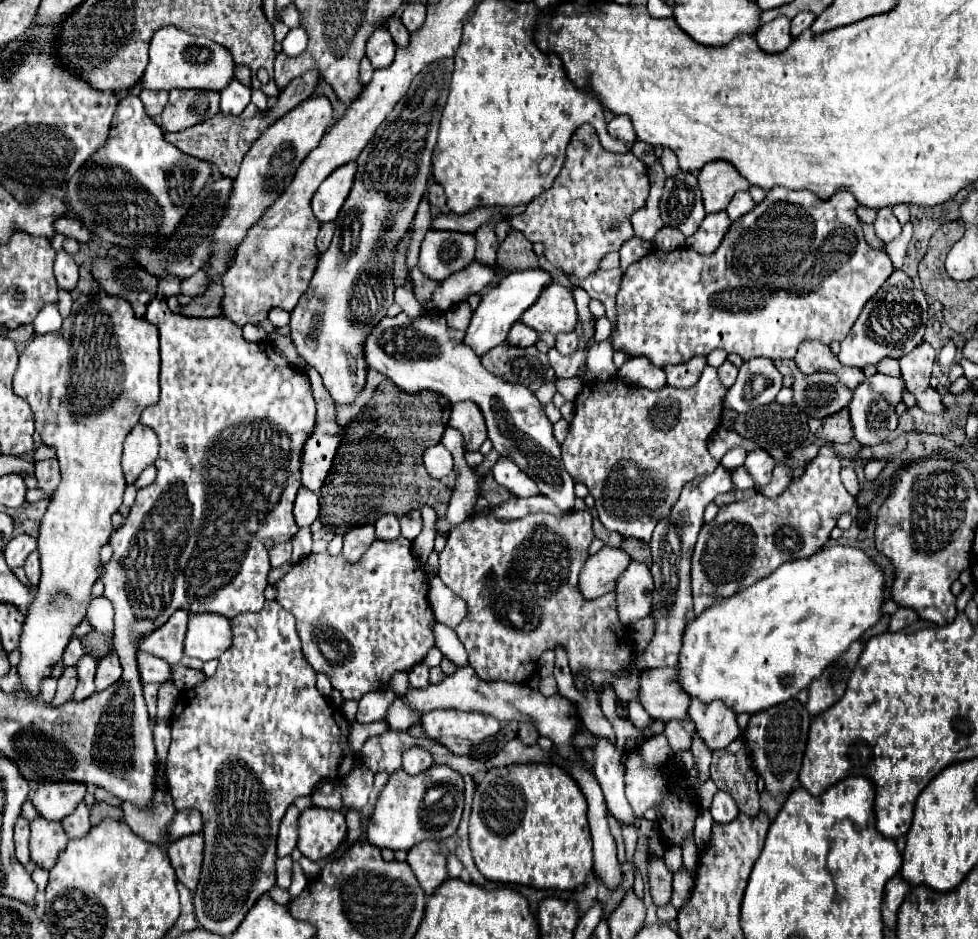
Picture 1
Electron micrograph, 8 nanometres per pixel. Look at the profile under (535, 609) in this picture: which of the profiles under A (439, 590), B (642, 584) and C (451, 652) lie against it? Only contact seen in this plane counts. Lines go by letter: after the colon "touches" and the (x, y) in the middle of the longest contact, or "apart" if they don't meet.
A: touches (458, 595)
B: touches (617, 612)
C: touches (462, 645)

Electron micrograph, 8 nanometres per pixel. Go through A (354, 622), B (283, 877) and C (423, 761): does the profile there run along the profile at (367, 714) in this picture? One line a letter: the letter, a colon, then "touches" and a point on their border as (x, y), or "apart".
A: touches (372, 691)
B: apart
C: apart

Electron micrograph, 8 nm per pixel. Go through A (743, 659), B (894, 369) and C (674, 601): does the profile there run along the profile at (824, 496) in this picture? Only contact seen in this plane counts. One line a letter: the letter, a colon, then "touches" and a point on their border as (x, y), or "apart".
A: touches (759, 579)
B: apart
C: touches (690, 570)

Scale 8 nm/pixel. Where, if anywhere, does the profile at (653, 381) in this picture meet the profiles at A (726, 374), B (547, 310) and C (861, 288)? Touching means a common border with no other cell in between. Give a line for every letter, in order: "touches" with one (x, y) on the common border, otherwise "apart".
A: apart
B: apart
C: touches (647, 359)

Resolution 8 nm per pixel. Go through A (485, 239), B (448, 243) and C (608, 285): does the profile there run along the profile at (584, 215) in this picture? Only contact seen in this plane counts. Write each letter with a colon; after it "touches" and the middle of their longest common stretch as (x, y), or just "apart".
A: touches (483, 225)
B: touches (453, 231)
C: touches (577, 277)

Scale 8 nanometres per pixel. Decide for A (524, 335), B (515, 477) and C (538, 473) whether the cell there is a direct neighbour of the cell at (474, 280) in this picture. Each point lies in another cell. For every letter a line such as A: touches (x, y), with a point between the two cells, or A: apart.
A: apart
B: apart
C: touches (436, 309)

